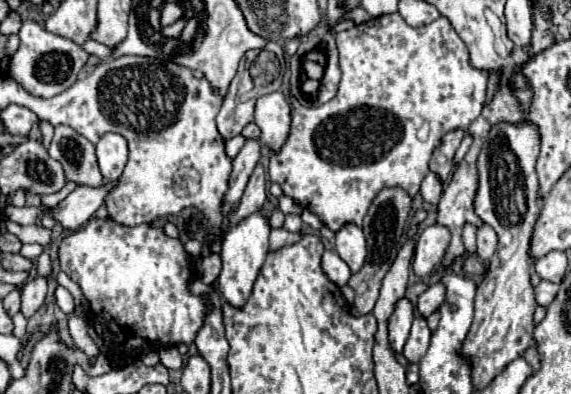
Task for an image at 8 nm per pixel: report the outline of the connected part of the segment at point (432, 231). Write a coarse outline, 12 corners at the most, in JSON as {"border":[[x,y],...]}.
{"border":[[426,227],[414,249],[412,269],[430,275],[444,259],[450,231]]}

